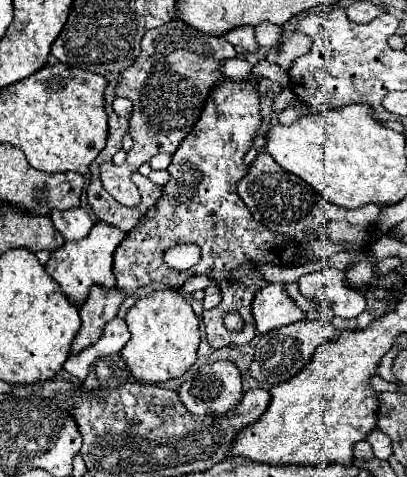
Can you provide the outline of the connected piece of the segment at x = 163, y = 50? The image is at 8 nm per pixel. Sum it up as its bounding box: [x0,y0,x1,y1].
[100,19,236,207]

